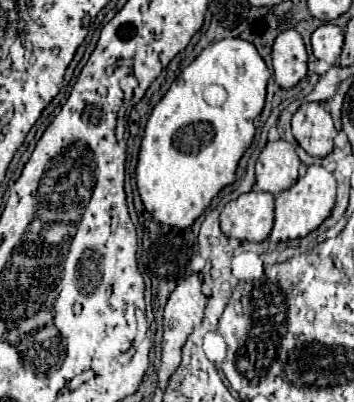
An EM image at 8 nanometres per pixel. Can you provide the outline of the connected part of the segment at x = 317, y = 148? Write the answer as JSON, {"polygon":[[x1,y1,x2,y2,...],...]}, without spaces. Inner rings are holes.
{"polygon":[[302,104,292,116,292,134,298,144,316,158,324,158,334,150,336,128,324,104]]}

